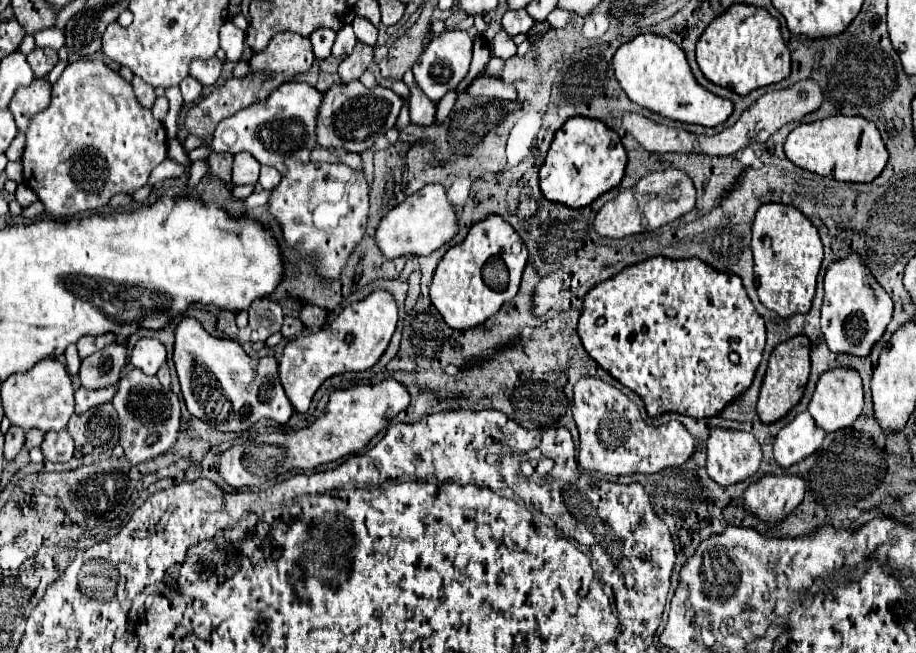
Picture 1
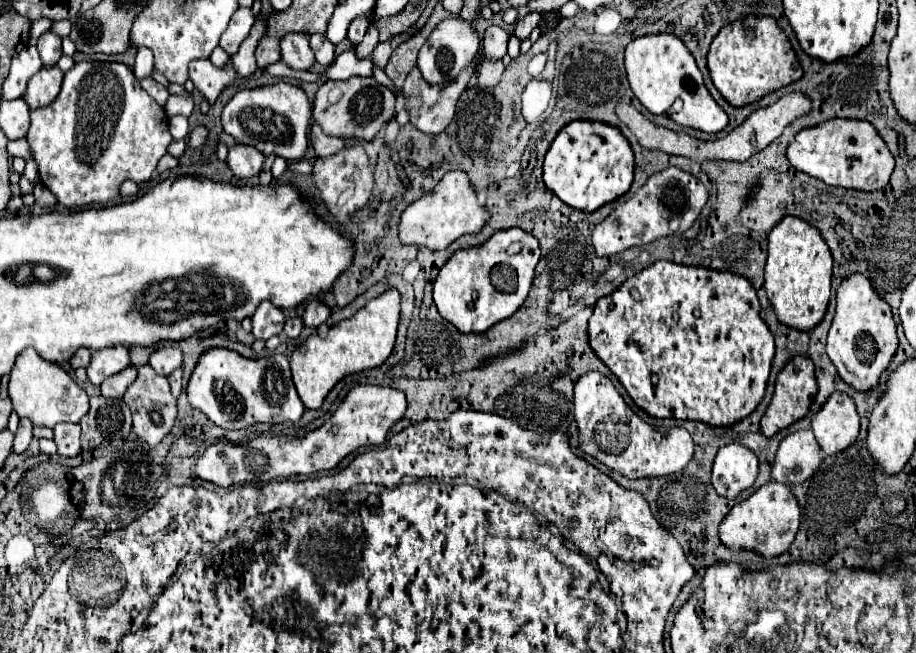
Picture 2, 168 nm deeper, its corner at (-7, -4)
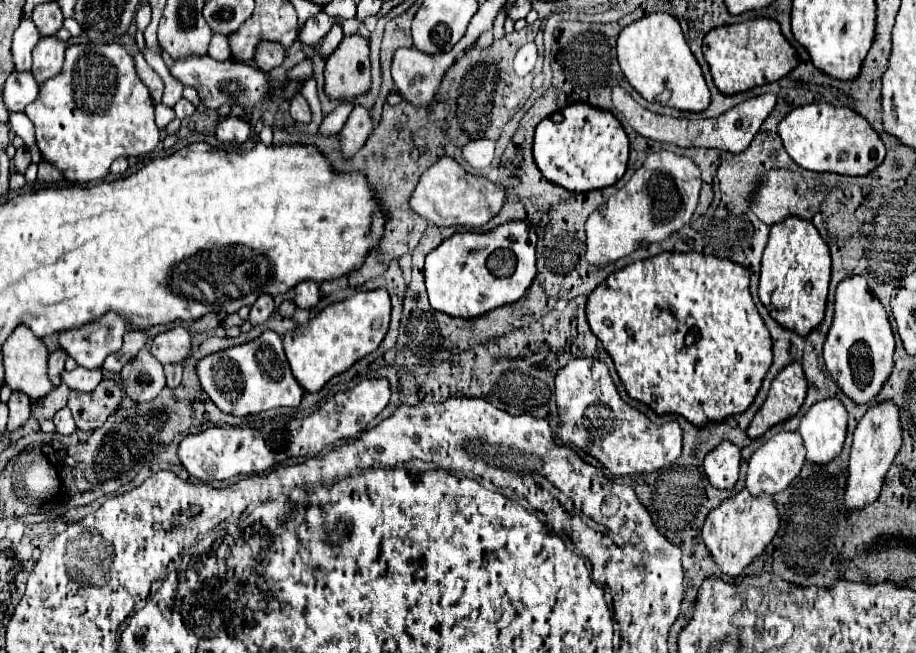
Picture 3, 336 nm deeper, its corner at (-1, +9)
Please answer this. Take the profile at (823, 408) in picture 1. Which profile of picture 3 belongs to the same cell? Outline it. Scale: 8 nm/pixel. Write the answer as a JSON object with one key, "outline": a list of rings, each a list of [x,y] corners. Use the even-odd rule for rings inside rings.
{"outline":[[[838,399],[812,405],[796,429],[806,447],[806,461],[822,465],[838,457],[846,439],[846,423],[848,413]]]}

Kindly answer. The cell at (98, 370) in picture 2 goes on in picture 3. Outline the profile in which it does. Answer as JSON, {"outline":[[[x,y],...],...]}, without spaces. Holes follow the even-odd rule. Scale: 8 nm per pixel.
{"outline":[[[108,311],[102,319],[94,319],[94,323],[86,323],[86,327],[78,327],[76,331],[62,331],[60,347],[76,359],[78,365],[86,369],[96,369],[104,363],[104,359],[122,347],[122,337],[126,333],[126,319]]]}

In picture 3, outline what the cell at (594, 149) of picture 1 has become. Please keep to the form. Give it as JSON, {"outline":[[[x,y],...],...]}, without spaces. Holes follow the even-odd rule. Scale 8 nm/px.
{"outline":[[[572,103],[562,109],[564,121],[540,121],[534,137],[534,159],[546,179],[568,189],[586,193],[614,185],[626,171],[628,163],[628,137],[620,121],[604,109],[590,103]]]}

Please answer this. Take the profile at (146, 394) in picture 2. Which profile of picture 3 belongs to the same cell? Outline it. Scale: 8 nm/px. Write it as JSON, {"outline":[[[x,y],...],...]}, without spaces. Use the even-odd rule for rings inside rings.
{"outline":[[[146,347],[122,367],[120,375],[124,391],[134,401],[152,401],[166,387],[162,363]]]}

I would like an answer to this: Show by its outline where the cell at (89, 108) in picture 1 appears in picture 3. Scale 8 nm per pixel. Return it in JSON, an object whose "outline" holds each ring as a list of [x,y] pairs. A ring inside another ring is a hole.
{"outline":[[[68,45],[66,61],[58,75],[40,85],[40,95],[26,107],[26,115],[36,125],[36,143],[42,157],[56,165],[68,181],[88,183],[104,179],[118,157],[138,157],[154,151],[160,141],[160,129],[154,123],[154,103],[148,87],[134,69],[134,59],[118,45]]]}

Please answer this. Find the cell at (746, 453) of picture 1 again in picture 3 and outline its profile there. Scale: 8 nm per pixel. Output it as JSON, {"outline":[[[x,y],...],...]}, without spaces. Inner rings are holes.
{"outline":[[[722,441],[704,459],[704,473],[716,489],[732,489],[740,473],[740,451],[736,445]]]}

